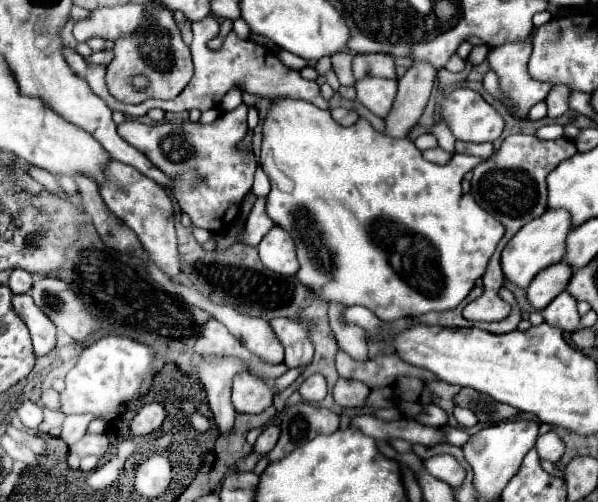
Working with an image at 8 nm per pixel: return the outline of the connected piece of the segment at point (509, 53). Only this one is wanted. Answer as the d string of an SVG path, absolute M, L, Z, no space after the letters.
M530 35L522 41L516 41L516 43L504 43L504 45L498 45L498 47L490 47L488 51L488 65L490 69L498 75L498 81L500 81L500 91L504 93L504 107L510 111L510 115L514 117L524 117L528 115L530 107L536 105L538 101L544 101L548 91L550 91L550 83L542 83L542 81L536 81L530 77L528 73L528 59L530 59Z

